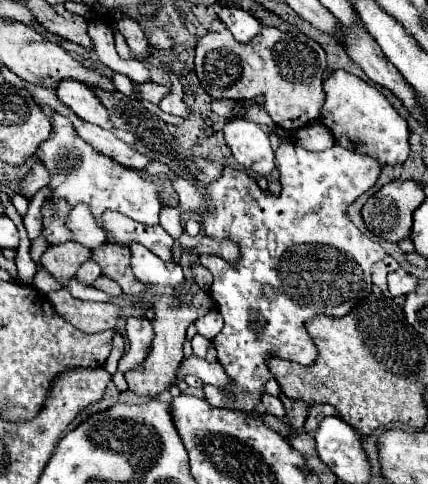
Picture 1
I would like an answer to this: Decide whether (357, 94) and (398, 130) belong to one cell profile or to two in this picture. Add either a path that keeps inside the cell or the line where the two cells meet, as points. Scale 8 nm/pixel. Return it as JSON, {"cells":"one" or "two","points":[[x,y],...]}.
{"cells":"one","points":[[375,117]]}

